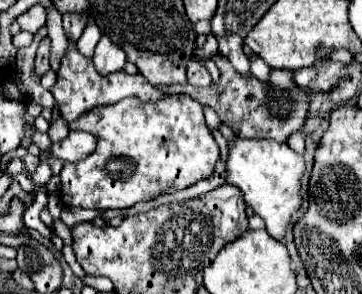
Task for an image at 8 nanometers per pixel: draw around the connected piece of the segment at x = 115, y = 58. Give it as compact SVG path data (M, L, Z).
M102 36L98 46L96 46L92 62L94 62L94 68L98 74L108 76L108 74L124 68L126 56L124 56L124 50L120 46L116 46L112 40L108 40L108 36Z

